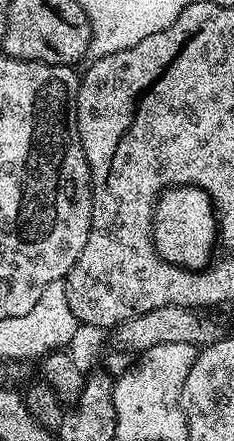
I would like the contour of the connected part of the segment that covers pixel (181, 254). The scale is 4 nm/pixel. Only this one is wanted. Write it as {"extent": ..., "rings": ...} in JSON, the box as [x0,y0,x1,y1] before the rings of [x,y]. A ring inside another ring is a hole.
{"extent":[155,186,217,270],"rings":[[[196,186],[172,187],[164,191],[155,207],[155,251],[174,266],[184,266],[186,270],[202,270],[212,261],[211,249],[217,246],[217,219],[215,208],[211,205],[211,197]]]}

